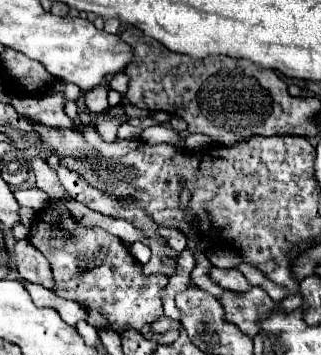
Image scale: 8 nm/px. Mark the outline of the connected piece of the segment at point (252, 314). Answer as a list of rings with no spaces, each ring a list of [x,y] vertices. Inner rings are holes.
[[[253,287],[247,293],[225,291],[221,305],[225,309],[225,319],[237,325],[249,337],[259,333],[259,319],[277,307],[277,303],[259,287]]]

